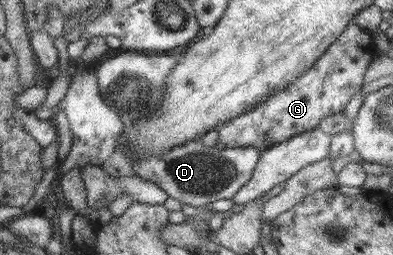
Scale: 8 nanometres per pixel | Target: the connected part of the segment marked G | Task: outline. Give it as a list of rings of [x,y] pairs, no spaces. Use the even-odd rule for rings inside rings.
[[[350,22],[327,50],[299,78],[290,82],[281,92],[243,114],[229,118],[218,128],[218,141],[226,147],[253,147],[265,150],[270,146],[317,128],[319,120],[340,113],[351,97],[360,90],[362,80],[375,50],[373,33]]]

